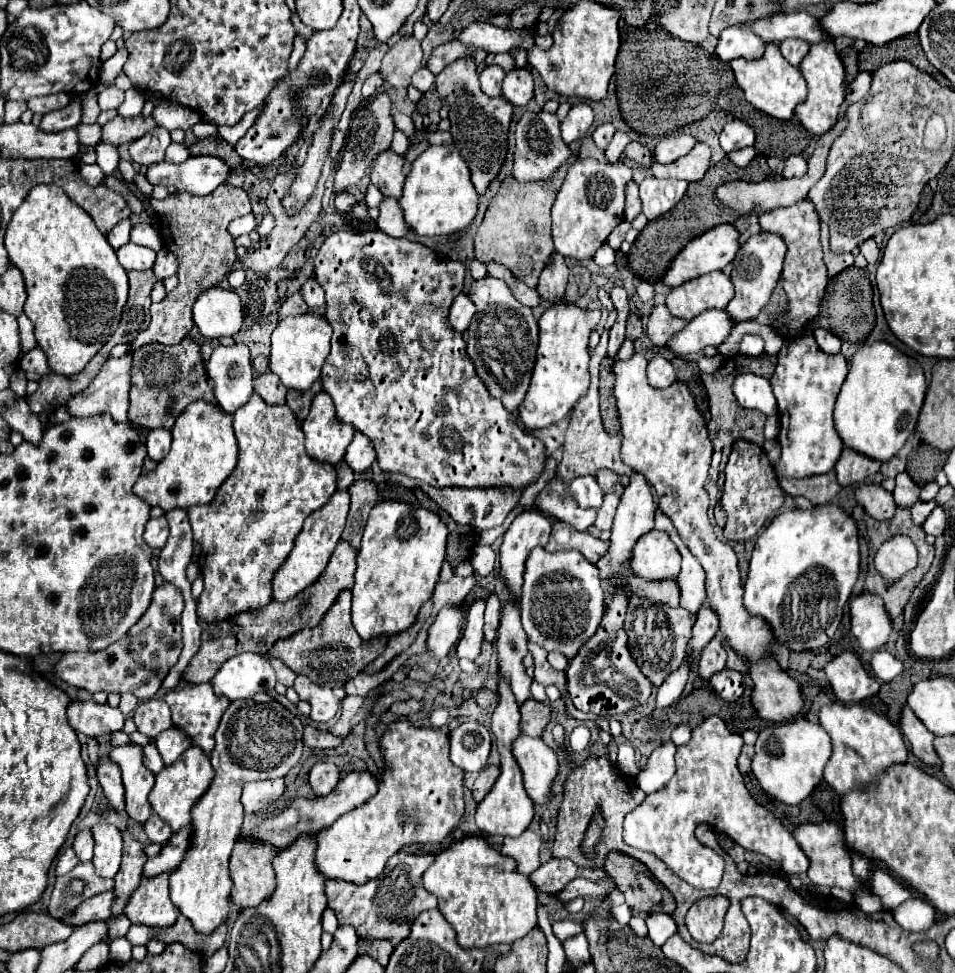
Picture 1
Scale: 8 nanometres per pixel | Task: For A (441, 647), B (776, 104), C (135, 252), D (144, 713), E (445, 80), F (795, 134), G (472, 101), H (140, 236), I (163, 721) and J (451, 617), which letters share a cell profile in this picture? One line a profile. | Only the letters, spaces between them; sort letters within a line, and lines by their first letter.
A J
B
C
D I
E G
F
H

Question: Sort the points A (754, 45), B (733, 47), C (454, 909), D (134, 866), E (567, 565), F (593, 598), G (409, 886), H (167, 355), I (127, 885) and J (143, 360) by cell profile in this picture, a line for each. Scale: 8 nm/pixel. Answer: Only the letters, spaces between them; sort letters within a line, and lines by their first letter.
A B
C
D I
E F
G
H J

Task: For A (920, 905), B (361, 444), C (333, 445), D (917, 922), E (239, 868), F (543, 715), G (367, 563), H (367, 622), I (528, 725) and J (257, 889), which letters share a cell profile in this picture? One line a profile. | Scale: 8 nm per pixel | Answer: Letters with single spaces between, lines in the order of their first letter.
A D
B
C
E J
F I
G H

